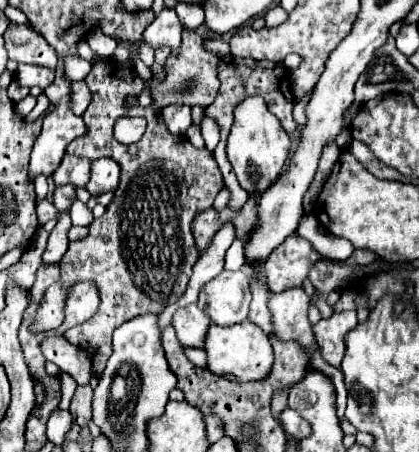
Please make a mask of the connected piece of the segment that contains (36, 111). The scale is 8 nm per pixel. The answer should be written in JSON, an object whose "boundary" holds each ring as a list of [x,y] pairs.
{"boundary":[[[40,95],[36,98],[37,105],[33,108],[33,110],[30,112],[30,115],[24,117],[24,121],[26,123],[33,122],[37,120],[43,112],[48,108],[49,106],[49,100],[45,95]]]}

